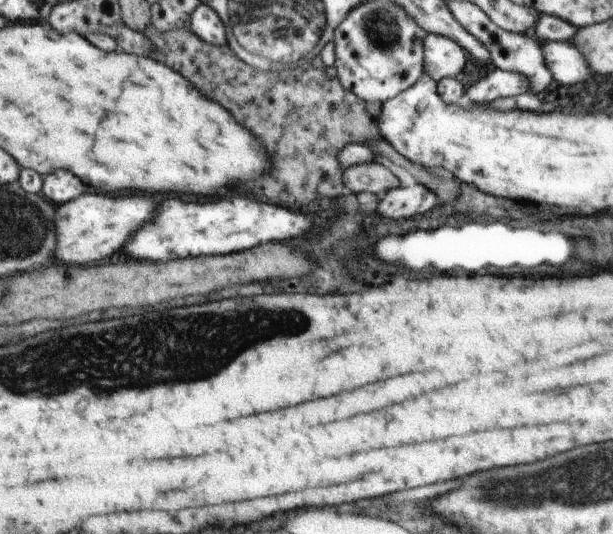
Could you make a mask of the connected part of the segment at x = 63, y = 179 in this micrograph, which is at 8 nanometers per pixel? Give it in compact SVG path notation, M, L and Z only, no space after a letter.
M58 170L56 174L44 176L48 178L48 186L44 186L44 197L53 204L64 204L74 201L82 192L86 192L86 186L70 172Z

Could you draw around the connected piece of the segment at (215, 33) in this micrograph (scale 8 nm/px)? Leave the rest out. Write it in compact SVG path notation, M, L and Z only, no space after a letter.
M202 4L195 10L191 18L190 29L201 39L213 45L226 45L231 40L227 26L216 14L216 11L207 4Z

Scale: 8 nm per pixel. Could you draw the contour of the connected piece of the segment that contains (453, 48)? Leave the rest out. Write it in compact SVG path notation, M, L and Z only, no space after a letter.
M427 33L423 40L423 70L432 80L455 77L464 70L466 51L451 38Z

